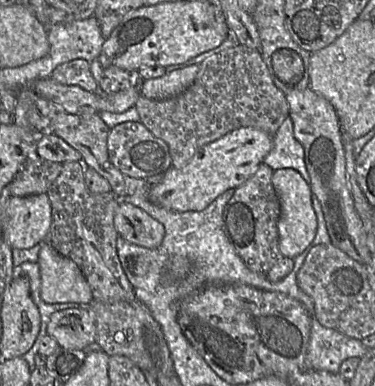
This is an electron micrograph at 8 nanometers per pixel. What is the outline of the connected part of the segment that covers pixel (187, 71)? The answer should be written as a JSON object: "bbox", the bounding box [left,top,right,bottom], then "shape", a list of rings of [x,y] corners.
{"bbox":[140,64,199,100],"shape":[[[193,64],[161,77],[145,80],[140,90],[141,96],[153,100],[176,97],[193,84],[198,71],[199,64]]]}

